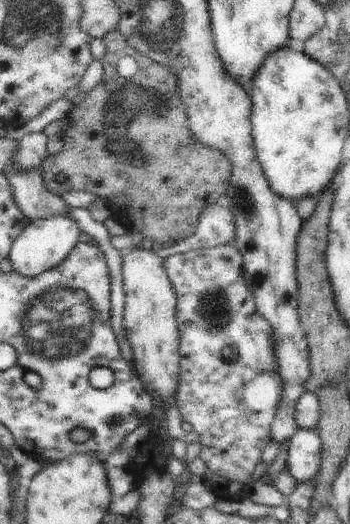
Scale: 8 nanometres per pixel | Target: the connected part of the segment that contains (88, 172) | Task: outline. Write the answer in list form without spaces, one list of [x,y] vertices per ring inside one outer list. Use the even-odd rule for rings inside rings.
[[[117,29],[117,31],[113,31],[113,33],[111,33],[111,35],[108,35],[106,38],[104,38],[104,40],[108,43],[108,54],[107,54],[107,57],[105,57],[105,59],[103,59],[102,61],[105,69],[103,80],[99,85],[97,85],[94,88],[93,91],[91,91],[84,98],[84,100],[79,105],[75,107],[75,109],[73,110],[73,113],[71,113],[69,117],[71,121],[71,125],[69,125],[69,127],[66,129],[66,132],[63,135],[63,139],[65,141],[65,146],[63,147],[63,150],[61,151],[60,154],[56,156],[49,156],[49,159],[47,159],[47,161],[45,161],[45,165],[43,165],[43,168],[44,168],[43,177],[45,177],[45,185],[47,185],[47,189],[49,189],[51,193],[55,193],[55,195],[60,195],[61,197],[63,197],[65,193],[73,193],[73,191],[93,193],[95,195],[99,195],[99,197],[105,197],[105,199],[111,199],[111,201],[113,201],[115,197],[125,197],[125,203],[129,201],[129,211],[125,213],[125,223],[127,223],[127,225],[129,225],[129,227],[131,227],[133,231],[141,231],[140,233],[143,233],[143,236],[145,237],[145,242],[148,245],[158,248],[160,245],[164,245],[164,243],[165,245],[167,245],[167,243],[170,243],[171,246],[174,246],[175,244],[179,244],[184,240],[188,240],[189,238],[193,237],[193,235],[197,233],[198,227],[200,226],[201,215],[203,215],[203,213],[205,213],[205,211],[209,207],[213,207],[213,205],[217,203],[226,203],[226,196],[228,195],[228,191],[233,189],[231,185],[231,181],[234,175],[233,160],[229,156],[225,155],[225,153],[223,153],[221,149],[211,147],[211,145],[205,145],[205,143],[203,143],[199,138],[197,138],[194,135],[194,132],[189,127],[190,115],[188,112],[188,105],[187,103],[185,103],[185,101],[183,101],[183,97],[180,95],[181,85],[179,85],[179,80],[180,80],[179,75],[177,75],[177,73],[175,73],[175,71],[173,71],[173,69],[171,69],[169,65],[164,65],[164,64],[161,64],[160,62],[155,61],[154,59],[151,59],[150,55],[147,55],[147,53],[141,52],[138,48],[136,48],[135,46],[132,46],[130,44],[130,41],[128,40],[128,37],[120,29]],[[61,175],[65,175],[67,178],[64,182],[59,183],[59,179],[57,179],[57,177],[61,177]]]

